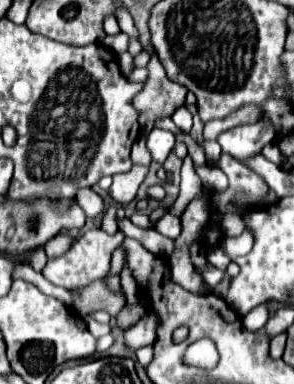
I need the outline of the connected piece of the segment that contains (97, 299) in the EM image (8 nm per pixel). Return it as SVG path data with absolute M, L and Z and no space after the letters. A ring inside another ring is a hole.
M109 276L105 278L99 278L83 288L77 288L75 292L71 290L73 294L73 310L79 314L79 316L89 316L97 310L105 310L107 314L115 316L119 314L119 310L127 304L127 298L125 298L125 292L111 292L105 284ZM109 304L109 306L107 306Z

